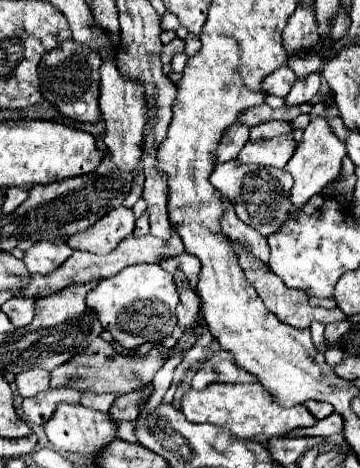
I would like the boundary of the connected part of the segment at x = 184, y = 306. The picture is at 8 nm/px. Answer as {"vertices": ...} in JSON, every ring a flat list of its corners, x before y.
{"vertices":[[176,273,174,281,178,285,178,295,180,295,180,303,176,307,176,317,178,317,178,325,182,329,188,329,196,319,198,319,198,295,194,293,194,289,190,287,188,279,184,277,184,273]]}

